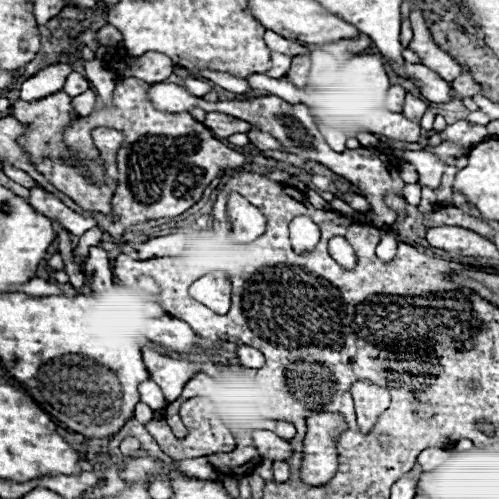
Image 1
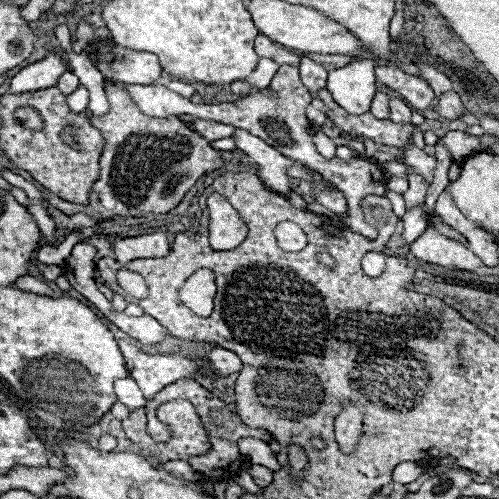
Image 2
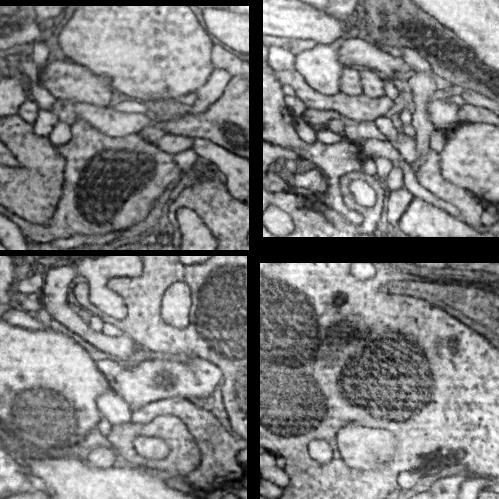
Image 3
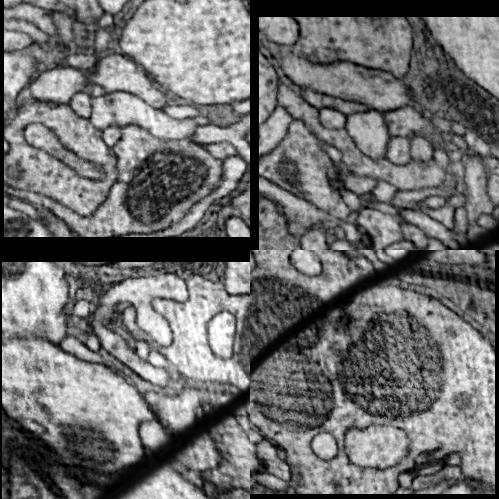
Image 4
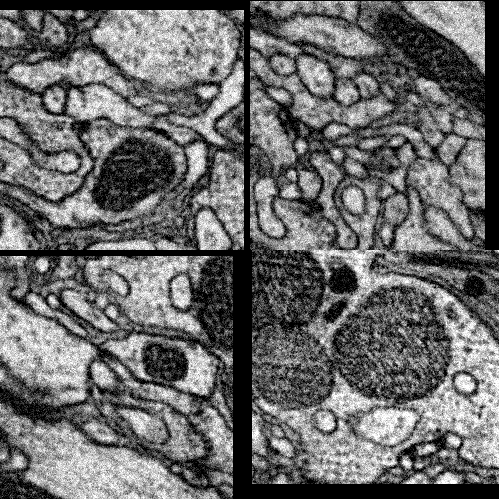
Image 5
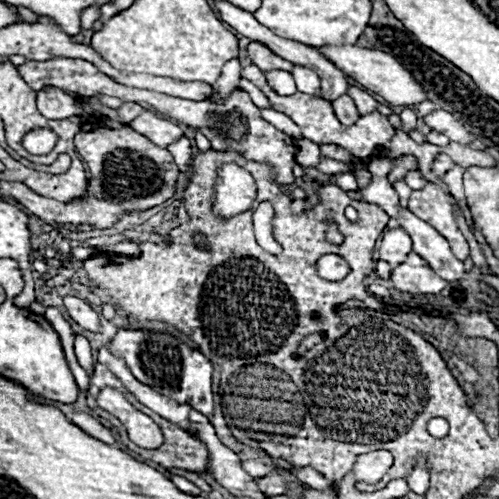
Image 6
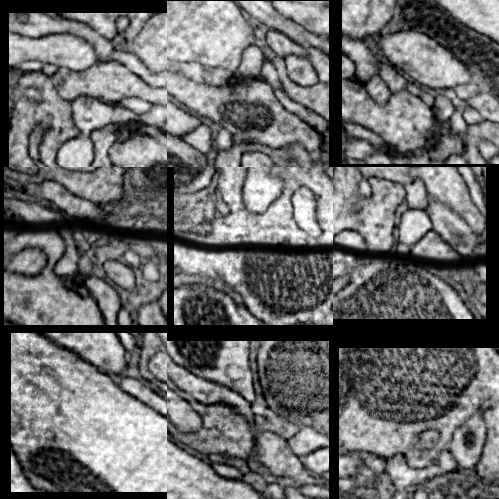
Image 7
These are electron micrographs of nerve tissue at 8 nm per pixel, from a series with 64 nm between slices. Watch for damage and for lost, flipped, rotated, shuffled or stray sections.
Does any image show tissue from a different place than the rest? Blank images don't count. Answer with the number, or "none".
none

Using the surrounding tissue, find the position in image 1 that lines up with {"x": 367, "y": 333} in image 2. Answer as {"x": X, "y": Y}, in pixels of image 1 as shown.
{"x": 385, "y": 324}

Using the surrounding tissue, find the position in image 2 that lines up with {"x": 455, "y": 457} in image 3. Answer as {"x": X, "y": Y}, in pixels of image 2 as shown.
{"x": 450, "y": 460}

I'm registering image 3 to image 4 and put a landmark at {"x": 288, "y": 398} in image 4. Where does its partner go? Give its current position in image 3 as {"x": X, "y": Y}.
{"x": 283, "y": 408}

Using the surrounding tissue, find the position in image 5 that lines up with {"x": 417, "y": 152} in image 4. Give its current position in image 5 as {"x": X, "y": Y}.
{"x": 367, "y": 94}

